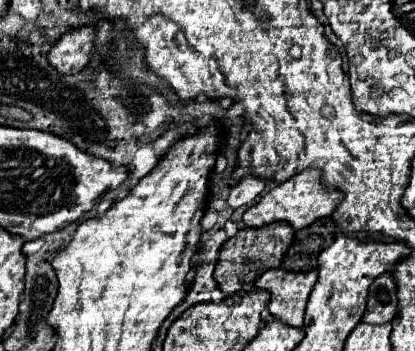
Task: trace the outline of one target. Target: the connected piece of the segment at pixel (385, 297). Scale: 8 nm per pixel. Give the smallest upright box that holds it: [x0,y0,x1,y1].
[362,273,398,325]

